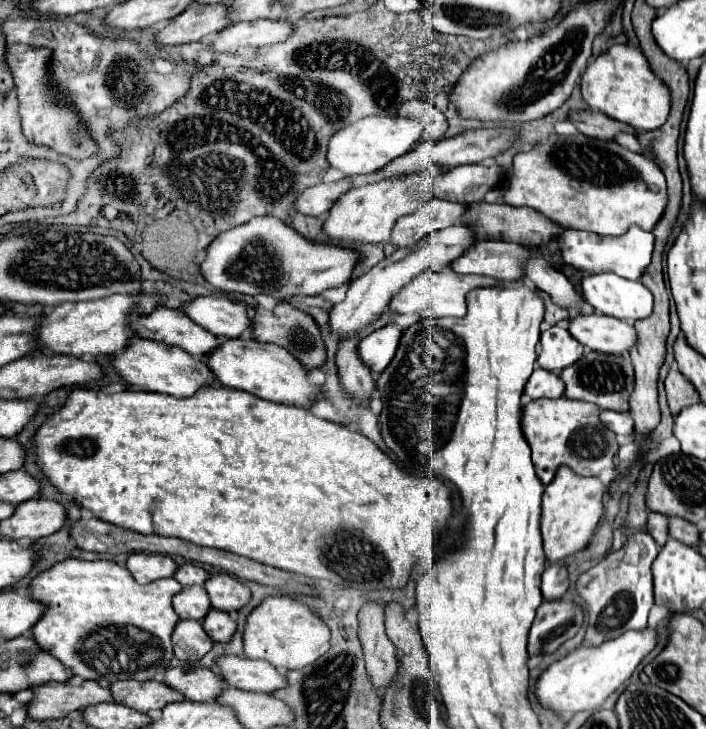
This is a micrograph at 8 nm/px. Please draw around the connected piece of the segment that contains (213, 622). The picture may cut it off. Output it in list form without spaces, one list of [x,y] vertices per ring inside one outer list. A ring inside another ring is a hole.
[[[215,608],[209,610],[207,618],[203,618],[201,624],[203,624],[203,630],[205,630],[215,642],[227,642],[227,640],[233,636],[235,628],[237,628],[235,620],[231,620],[231,616],[229,616],[227,612],[215,610]]]

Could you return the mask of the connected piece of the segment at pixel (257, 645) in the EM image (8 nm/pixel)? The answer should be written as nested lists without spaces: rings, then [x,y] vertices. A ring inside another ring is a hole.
[[[265,596],[261,604],[247,616],[243,630],[245,656],[265,660],[277,670],[299,670],[321,658],[329,650],[331,630],[309,606],[297,596]]]

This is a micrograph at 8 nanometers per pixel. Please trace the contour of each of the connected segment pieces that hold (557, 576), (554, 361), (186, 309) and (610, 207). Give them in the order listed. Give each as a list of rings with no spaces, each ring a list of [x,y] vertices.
[[[553,564],[551,568],[547,568],[541,576],[541,592],[543,592],[543,600],[551,602],[551,600],[561,600],[563,594],[567,592],[567,566],[565,564]]]
[[[551,326],[549,330],[541,332],[541,350],[537,364],[549,372],[561,372],[565,366],[577,362],[583,352],[585,346],[581,346],[565,328]]]
[[[195,296],[187,300],[183,304],[183,314],[219,338],[237,338],[251,326],[243,304],[217,296]]]
[[[573,134],[553,136],[545,144],[537,144],[527,152],[517,152],[503,188],[503,202],[511,206],[529,206],[561,228],[615,236],[623,234],[633,224],[643,230],[651,230],[661,218],[667,204],[667,188],[659,166],[643,154],[621,148],[615,142],[603,142],[583,134]]]

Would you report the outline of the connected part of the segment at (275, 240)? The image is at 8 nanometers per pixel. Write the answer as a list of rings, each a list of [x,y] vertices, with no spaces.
[[[259,216],[251,218],[251,222],[243,226],[235,226],[219,234],[219,238],[215,238],[207,250],[203,250],[199,272],[213,288],[221,292],[237,292],[249,296],[267,294],[275,300],[285,300],[293,294],[315,296],[327,288],[347,286],[357,260],[359,256],[351,250],[313,244],[301,238],[281,220]]]

